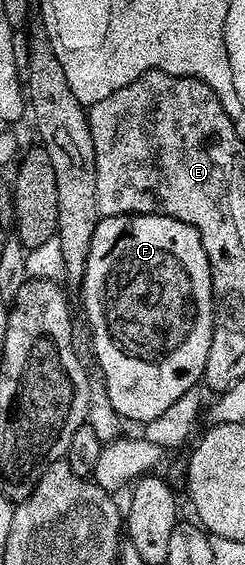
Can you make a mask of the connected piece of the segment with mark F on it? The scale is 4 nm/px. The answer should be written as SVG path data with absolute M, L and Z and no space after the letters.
M160 213L102 217L92 236L80 280L82 309L90 324L90 345L94 348L92 357L103 372L112 407L127 422L145 423L156 419L156 415L172 407L184 391L202 381L208 347L212 347L212 275L200 235L188 223Z

